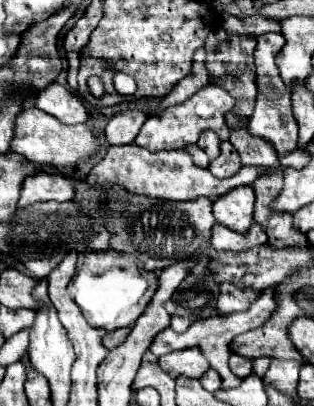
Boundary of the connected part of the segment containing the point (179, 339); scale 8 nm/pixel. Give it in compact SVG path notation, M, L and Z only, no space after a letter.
M273 287L273 289L263 289L261 291L261 297L257 297L257 301L247 309L247 311L243 311L243 313L233 313L233 315L227 315L227 317L221 317L221 315L215 315L215 317L211 317L211 319L207 319L207 321L195 321L185 333L175 333L171 327L167 327L167 329L163 329L157 337L155 337L155 341L151 343L151 353L153 355L157 355L157 357L161 357L161 355L165 355L165 353L169 353L169 351L175 351L175 349L189 349L189 347L199 347L203 353L205 353L205 357L207 357L207 361L211 363L211 367L221 375L221 379L223 379L223 387L237 387L239 383L241 383L241 379L239 377L235 377L233 373L231 373L231 369L229 369L229 365L227 365L227 361L229 361L229 357L231 357L231 341L233 341L233 337L235 335L241 335L241 333L245 333L245 331L249 331L249 329L255 329L255 327L261 327L269 317L271 317L271 313L275 311L275 297L277 297L277 287Z

